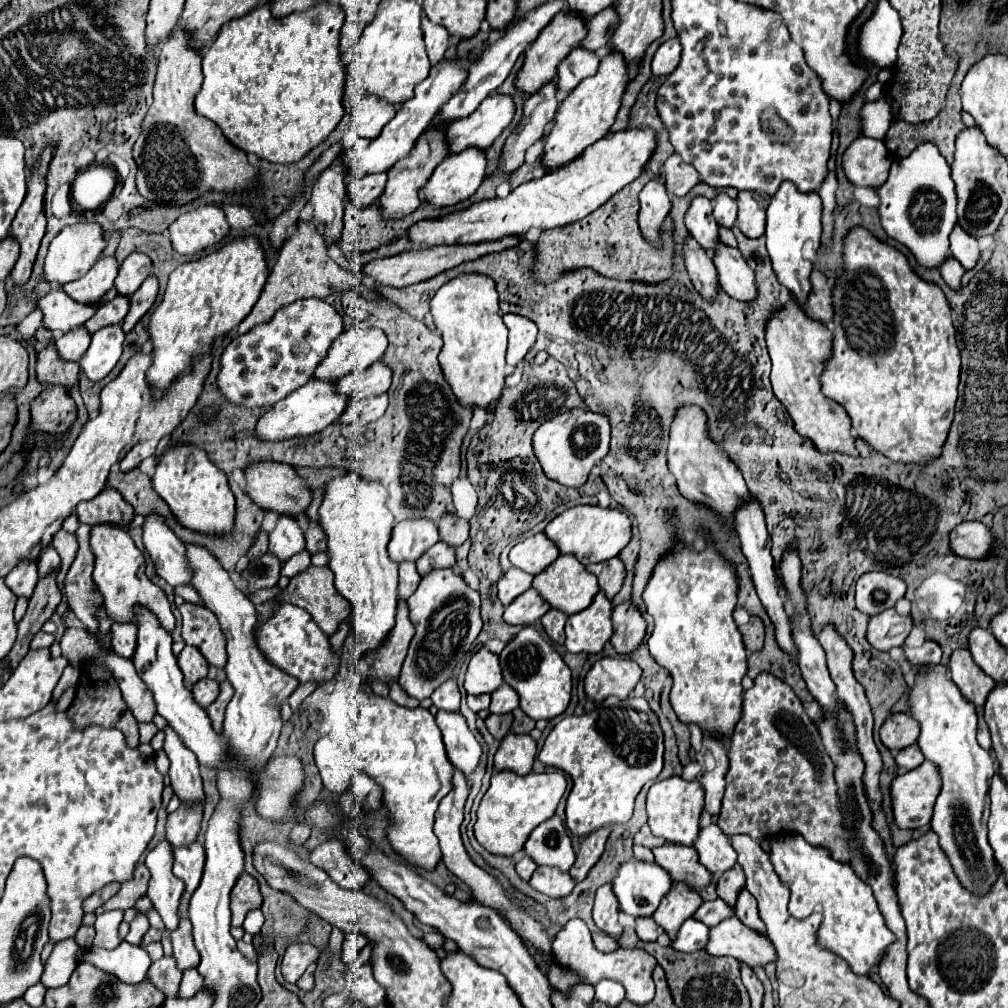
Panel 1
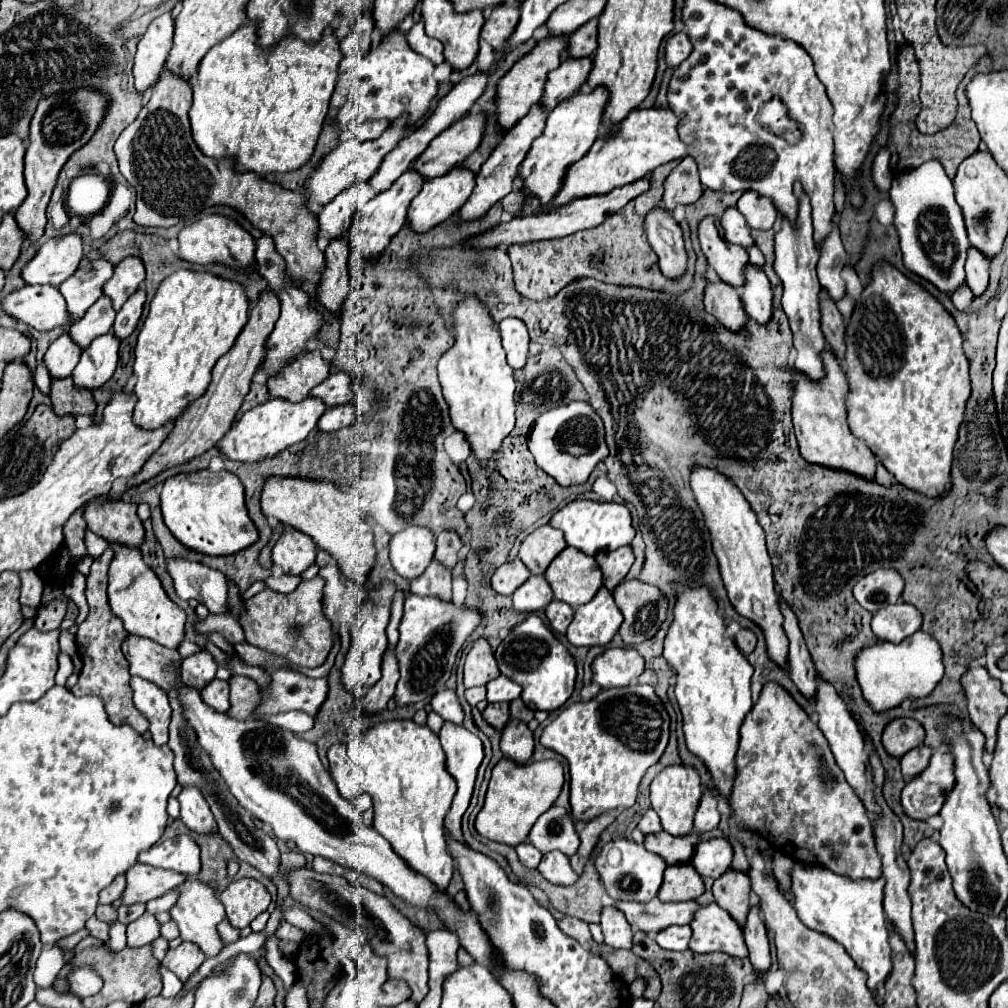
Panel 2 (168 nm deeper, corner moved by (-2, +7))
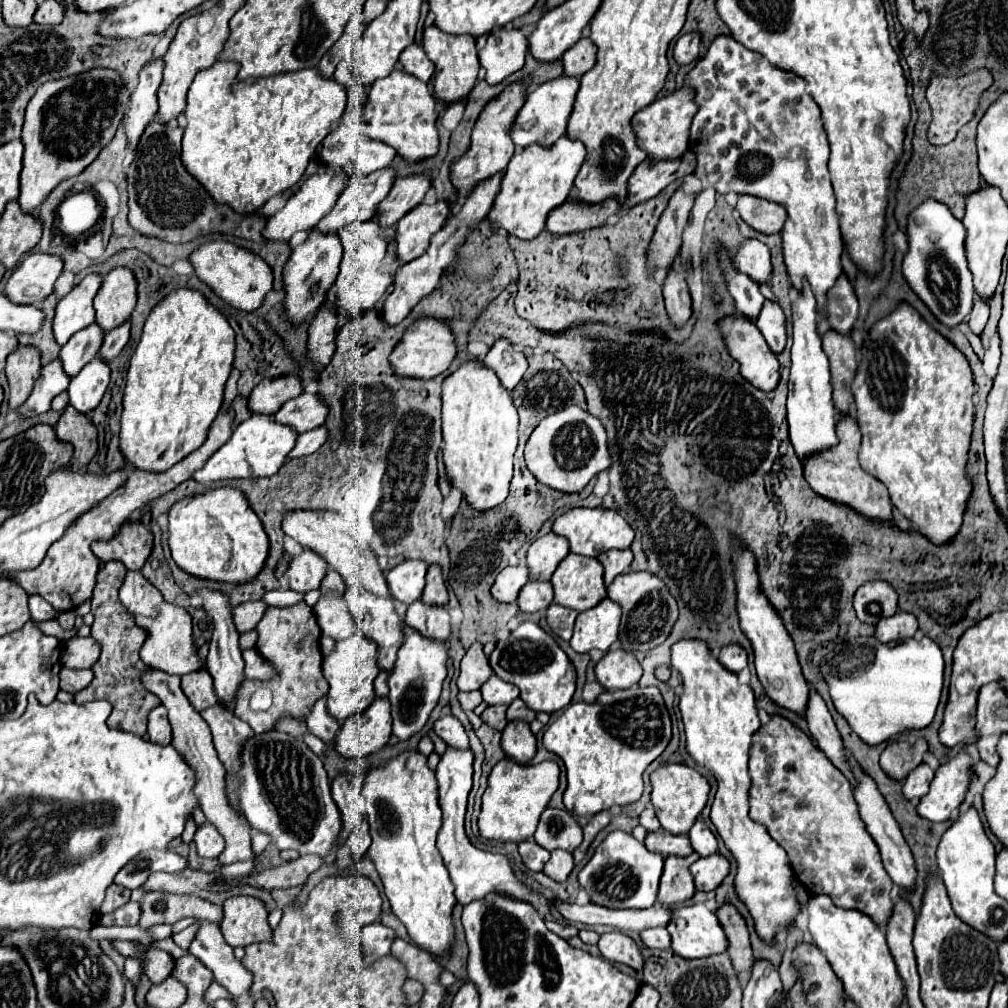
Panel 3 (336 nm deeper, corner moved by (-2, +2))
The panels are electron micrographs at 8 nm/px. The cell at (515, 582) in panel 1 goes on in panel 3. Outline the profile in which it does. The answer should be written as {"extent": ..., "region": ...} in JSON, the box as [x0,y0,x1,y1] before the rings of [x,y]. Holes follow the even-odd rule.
{"extent":[492,564,528,602],"region":[[[518,564],[518,566],[506,566],[494,586],[492,586],[492,596],[500,602],[516,602],[518,592],[522,590],[522,586],[528,582],[528,566],[526,564]]]}

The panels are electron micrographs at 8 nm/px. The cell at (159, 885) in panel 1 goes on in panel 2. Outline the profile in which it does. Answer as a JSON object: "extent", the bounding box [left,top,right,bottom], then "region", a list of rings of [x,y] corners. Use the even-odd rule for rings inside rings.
{"extent":[170,877,226,957],"region":[[[188,877],[182,885],[178,885],[174,889],[178,893],[178,901],[174,903],[174,907],[170,909],[170,917],[172,921],[178,925],[180,929],[180,937],[184,941],[192,941],[196,943],[204,953],[206,957],[214,957],[218,955],[218,951],[224,947],[218,931],[216,931],[216,925],[220,921],[226,919],[226,913],[224,913],[224,907],[220,903],[220,899],[216,899],[216,893],[212,887],[208,887],[206,883],[200,883],[198,879],[192,879]]]}

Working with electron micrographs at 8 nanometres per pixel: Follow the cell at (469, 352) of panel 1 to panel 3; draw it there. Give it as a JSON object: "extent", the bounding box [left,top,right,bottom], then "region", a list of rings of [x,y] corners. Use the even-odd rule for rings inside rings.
{"extent":[442,362,518,512],"region":[[[464,362],[442,386],[442,458],[448,482],[462,492],[466,504],[476,512],[488,512],[508,498],[512,480],[512,456],[518,446],[518,414],[510,392],[504,390],[482,362]]]}

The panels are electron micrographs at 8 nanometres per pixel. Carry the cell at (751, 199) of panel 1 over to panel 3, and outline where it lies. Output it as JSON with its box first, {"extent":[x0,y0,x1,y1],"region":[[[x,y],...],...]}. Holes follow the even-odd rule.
{"extent":[736,196,786,234],"region":[[[738,196],[736,210],[748,226],[762,234],[778,234],[786,222],[784,206],[758,196]]]}

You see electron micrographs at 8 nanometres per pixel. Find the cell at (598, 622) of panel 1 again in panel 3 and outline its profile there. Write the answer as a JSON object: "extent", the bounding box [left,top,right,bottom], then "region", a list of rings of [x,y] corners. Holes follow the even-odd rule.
{"extent":[570,598,622,652],"region":[[[604,598],[598,606],[580,612],[570,646],[576,652],[590,652],[592,648],[606,652],[618,640],[620,614],[622,608],[610,598]]]}

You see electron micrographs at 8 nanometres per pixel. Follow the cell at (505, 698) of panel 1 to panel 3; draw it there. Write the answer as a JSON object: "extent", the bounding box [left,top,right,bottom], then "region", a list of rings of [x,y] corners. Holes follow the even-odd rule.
{"extent":[480,676,520,704],"region":[[[498,676],[488,678],[488,680],[482,684],[480,692],[482,692],[482,698],[484,698],[486,704],[510,704],[510,702],[516,700],[518,694],[520,694],[520,692],[516,690],[516,686],[504,682],[504,680],[498,678]]]}

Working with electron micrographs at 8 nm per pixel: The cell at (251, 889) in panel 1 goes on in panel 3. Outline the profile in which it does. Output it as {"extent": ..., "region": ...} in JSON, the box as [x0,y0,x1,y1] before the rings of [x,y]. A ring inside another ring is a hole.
{"extent":[220,896,272,948],"region":[[[234,896],[224,902],[220,932],[234,948],[270,938],[272,928],[268,926],[268,912],[258,898]]]}

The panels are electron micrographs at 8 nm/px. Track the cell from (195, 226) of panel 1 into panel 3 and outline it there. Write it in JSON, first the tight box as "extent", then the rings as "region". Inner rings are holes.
{"extent":[190,242,272,312],"region":[[[208,242],[204,246],[200,246],[196,252],[192,252],[190,258],[196,276],[206,282],[216,296],[220,296],[224,302],[228,302],[230,306],[244,310],[244,312],[254,312],[264,304],[266,294],[272,290],[272,270],[270,266],[260,258],[254,256],[248,250],[242,250],[230,242]]]}

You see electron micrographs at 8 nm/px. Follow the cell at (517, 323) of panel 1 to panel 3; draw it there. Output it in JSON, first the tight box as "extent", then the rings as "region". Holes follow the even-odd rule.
{"extent":[484,340,528,392],"region":[[[500,340],[486,354],[484,366],[494,370],[500,384],[510,392],[522,380],[522,376],[528,368],[528,362],[526,362],[526,356],[522,352],[516,352],[510,342]]]}

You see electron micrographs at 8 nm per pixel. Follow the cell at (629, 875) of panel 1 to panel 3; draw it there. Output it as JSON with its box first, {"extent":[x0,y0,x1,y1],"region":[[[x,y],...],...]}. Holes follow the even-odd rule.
{"extent":[578,830,664,908],"region":[[[614,830],[596,848],[590,862],[578,872],[578,884],[588,892],[590,900],[604,908],[650,908],[656,902],[658,882],[662,876],[664,856],[648,852],[632,834]]]}

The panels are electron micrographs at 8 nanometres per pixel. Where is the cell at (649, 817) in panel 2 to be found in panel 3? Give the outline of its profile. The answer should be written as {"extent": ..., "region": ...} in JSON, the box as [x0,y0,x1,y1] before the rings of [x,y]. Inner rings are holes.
{"extent":[640,804,660,832],"region":[[[646,804],[644,812],[640,814],[640,824],[642,824],[648,832],[650,832],[650,830],[658,830],[658,828],[660,828],[660,822],[658,822],[658,818],[656,818],[656,814],[654,814],[652,804]]]}

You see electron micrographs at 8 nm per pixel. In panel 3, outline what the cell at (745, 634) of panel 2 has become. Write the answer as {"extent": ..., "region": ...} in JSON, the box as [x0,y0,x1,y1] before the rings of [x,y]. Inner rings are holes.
{"extent":[718,644,746,674],"region":[[[736,644],[724,646],[718,654],[718,660],[726,670],[738,674],[742,668],[746,668],[746,650],[742,646],[736,646]]]}

